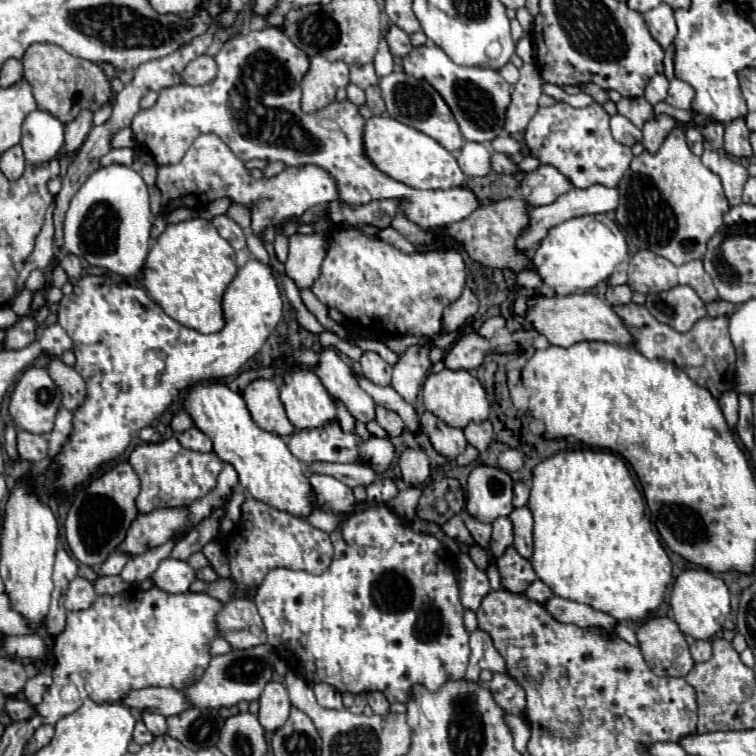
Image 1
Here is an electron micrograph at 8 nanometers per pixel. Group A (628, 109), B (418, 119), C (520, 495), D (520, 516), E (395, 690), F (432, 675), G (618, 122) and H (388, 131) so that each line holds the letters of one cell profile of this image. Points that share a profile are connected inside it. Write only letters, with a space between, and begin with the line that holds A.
A
B
C
D
E F
G
H

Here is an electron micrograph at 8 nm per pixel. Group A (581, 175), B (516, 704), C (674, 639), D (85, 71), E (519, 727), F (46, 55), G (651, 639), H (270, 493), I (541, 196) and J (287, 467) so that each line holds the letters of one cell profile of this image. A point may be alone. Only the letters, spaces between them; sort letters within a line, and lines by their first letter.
A
B
C G
D F
E
H J
I

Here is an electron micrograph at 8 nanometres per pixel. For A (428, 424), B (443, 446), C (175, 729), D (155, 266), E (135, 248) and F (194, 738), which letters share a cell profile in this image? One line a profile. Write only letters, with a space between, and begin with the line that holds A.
A B
C F
D
E

